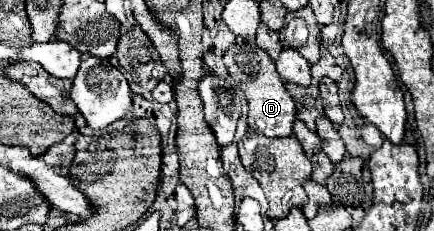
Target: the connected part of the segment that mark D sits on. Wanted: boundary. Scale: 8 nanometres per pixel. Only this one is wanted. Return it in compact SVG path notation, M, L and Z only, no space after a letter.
M254 49L248 53L226 53L224 55L224 63L228 67L228 73L232 75L232 79L240 85L240 89L244 91L250 111L248 111L248 125L268 137L288 137L292 135L292 123L296 117L296 107L294 101L290 97L290 93L286 91L274 61L268 57L268 53L264 53L264 49Z

